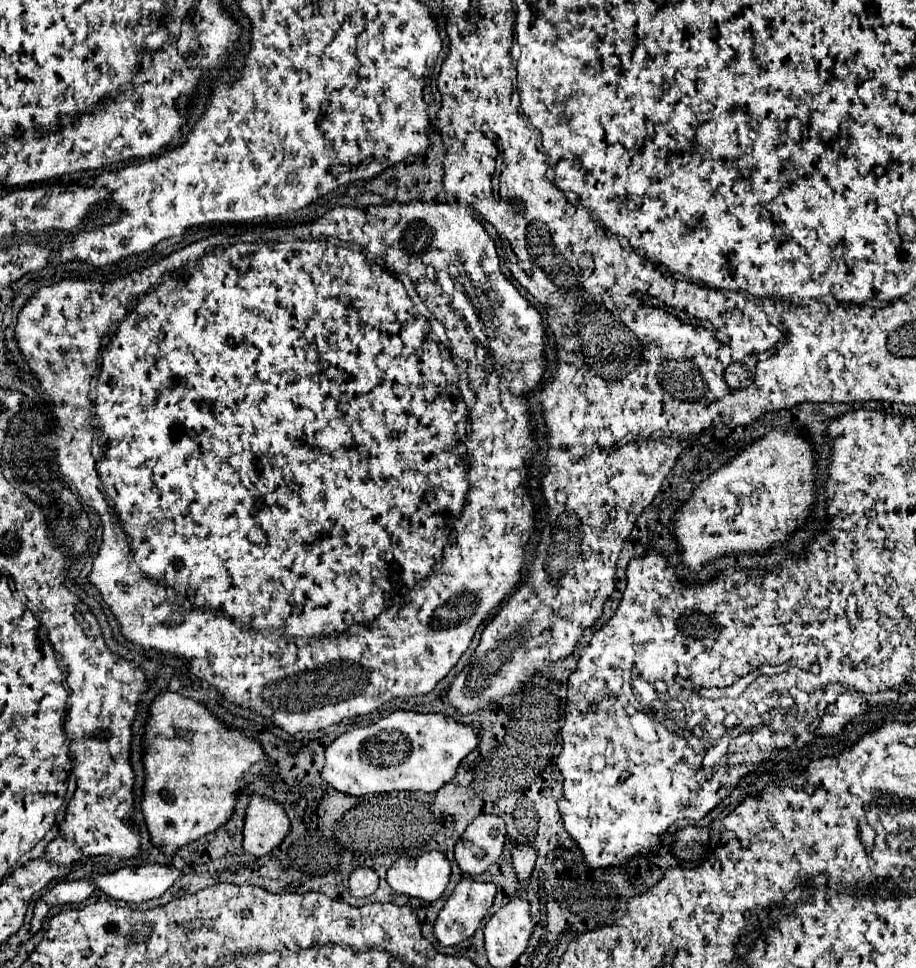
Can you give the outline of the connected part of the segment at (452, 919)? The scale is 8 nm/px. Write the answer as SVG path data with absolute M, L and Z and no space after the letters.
M460 880L452 892L452 896L446 900L444 908L438 912L438 918L434 922L434 934L442 946L456 946L462 940L470 938L476 928L480 926L484 914L494 902L496 886L490 882L476 882L476 880Z

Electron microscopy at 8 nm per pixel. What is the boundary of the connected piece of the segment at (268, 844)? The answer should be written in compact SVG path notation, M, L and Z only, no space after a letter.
M252 794L246 806L242 844L254 856L270 854L288 834L290 820L284 808L266 796Z

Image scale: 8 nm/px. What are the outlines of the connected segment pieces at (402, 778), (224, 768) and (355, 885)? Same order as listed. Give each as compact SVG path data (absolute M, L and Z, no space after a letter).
M398 710L376 724L354 728L338 736L326 748L322 780L350 796L380 792L436 792L456 774L462 758L478 746L478 732L466 728L444 714L418 714Z
M162 692L154 698L142 736L142 766L144 766L144 790L142 790L142 816L150 834L152 844L162 850L168 858L174 852L200 836L220 828L228 822L234 808L234 794L242 790L248 782L270 774L276 778L276 770L266 762L260 744L242 734L236 728L224 726L214 714L210 714L200 702L184 698L176 692Z
M358 866L356 870L352 870L348 886L350 886L352 896L368 898L370 894L374 894L378 890L378 874L372 868Z

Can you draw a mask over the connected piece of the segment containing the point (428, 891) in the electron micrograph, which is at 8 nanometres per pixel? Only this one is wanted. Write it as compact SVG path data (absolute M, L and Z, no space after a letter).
M428 852L418 858L402 856L386 874L386 882L392 886L392 890L428 902L440 898L448 880L450 864L440 852Z

